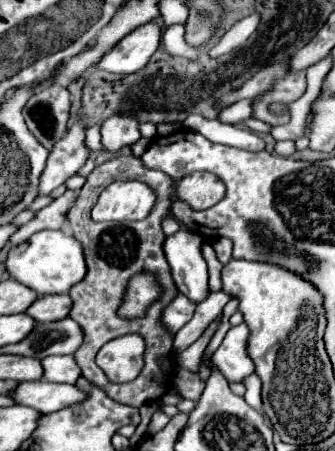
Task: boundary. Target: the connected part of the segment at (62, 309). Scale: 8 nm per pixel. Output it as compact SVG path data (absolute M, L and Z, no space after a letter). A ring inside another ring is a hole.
M64 293L64 295L38 297L36 305L32 305L32 309L28 309L26 313L40 323L50 323L68 317L70 309L72 309L72 299L68 293Z

